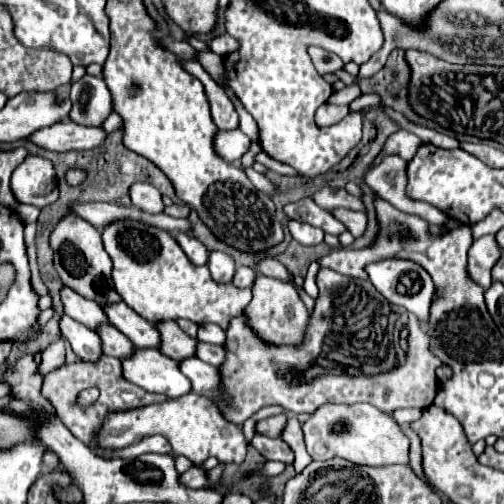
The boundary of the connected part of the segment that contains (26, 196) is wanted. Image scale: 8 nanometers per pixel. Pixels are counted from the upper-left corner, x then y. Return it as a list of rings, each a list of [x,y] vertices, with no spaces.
[[[26,156],[26,160],[12,174],[14,196],[36,208],[44,208],[58,198],[56,170],[48,158]]]

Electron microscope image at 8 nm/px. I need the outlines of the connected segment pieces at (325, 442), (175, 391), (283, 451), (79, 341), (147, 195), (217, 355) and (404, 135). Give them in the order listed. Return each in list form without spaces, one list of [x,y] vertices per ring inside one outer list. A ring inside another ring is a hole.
[[[324,404],[302,424],[302,430],[308,454],[314,460],[344,458],[366,466],[408,464],[408,438],[392,416],[372,404]],[[338,424],[342,426],[340,432],[334,430]]]
[[[134,350],[132,358],[122,362],[124,378],[148,392],[160,392],[168,398],[180,398],[190,392],[188,378],[180,372],[180,362],[158,350]]]
[[[254,432],[250,444],[266,460],[282,460],[282,462],[292,462],[294,460],[292,448],[282,438],[268,438],[268,436],[260,436],[260,432]]]
[[[62,316],[60,330],[62,330],[62,336],[70,342],[74,354],[82,362],[96,364],[96,360],[100,360],[102,340],[100,340],[100,336],[96,332],[92,332],[90,328],[84,328],[84,324],[72,320],[70,316]]]
[[[146,182],[132,184],[130,198],[132,198],[136,208],[140,208],[140,210],[144,210],[148,214],[160,214],[164,210],[162,196],[160,196],[160,192],[152,184],[146,184]]]
[[[198,342],[198,348],[196,348],[196,356],[212,366],[220,366],[224,364],[226,360],[226,350],[224,346],[214,346],[214,344],[204,344],[204,342]]]
[[[398,130],[394,132],[386,144],[384,144],[384,152],[386,154],[398,154],[402,156],[404,160],[410,160],[414,154],[416,154],[416,148],[420,146],[420,138],[416,138],[414,134],[406,132],[406,130]]]

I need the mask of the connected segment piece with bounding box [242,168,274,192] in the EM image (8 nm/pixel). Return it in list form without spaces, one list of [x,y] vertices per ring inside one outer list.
[[[242,168],[244,172],[246,172],[246,176],[250,178],[250,182],[258,188],[258,190],[262,190],[262,192],[274,192],[274,186],[262,176],[262,174],[258,174],[256,170],[252,170],[252,168]]]

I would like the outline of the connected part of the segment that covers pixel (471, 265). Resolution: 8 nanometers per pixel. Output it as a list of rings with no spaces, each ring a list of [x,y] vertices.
[[[482,236],[474,240],[474,244],[468,250],[468,276],[476,280],[482,288],[490,288],[490,270],[500,258],[500,248],[494,240],[494,236]]]

